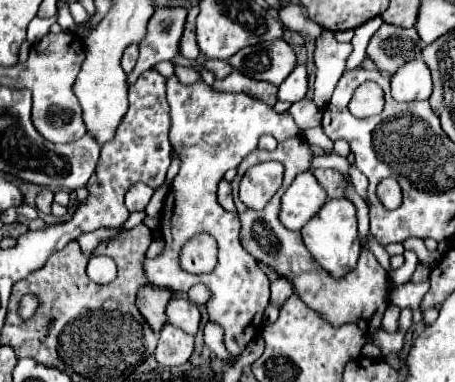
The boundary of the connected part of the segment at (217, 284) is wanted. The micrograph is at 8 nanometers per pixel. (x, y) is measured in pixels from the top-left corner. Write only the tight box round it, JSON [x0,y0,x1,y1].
[145,75,301,355]

